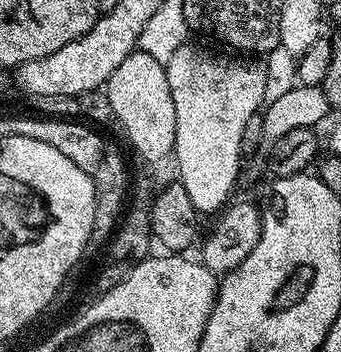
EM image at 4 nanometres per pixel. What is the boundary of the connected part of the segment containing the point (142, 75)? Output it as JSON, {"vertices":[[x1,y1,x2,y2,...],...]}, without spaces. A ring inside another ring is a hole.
{"vertices":[[138,49,131,52,113,77,105,84,109,105,113,105,114,122,123,126,131,147,147,165,159,165,163,158,170,156,175,149,177,133,177,109,173,109,173,93,169,93,169,77,164,64]]}

